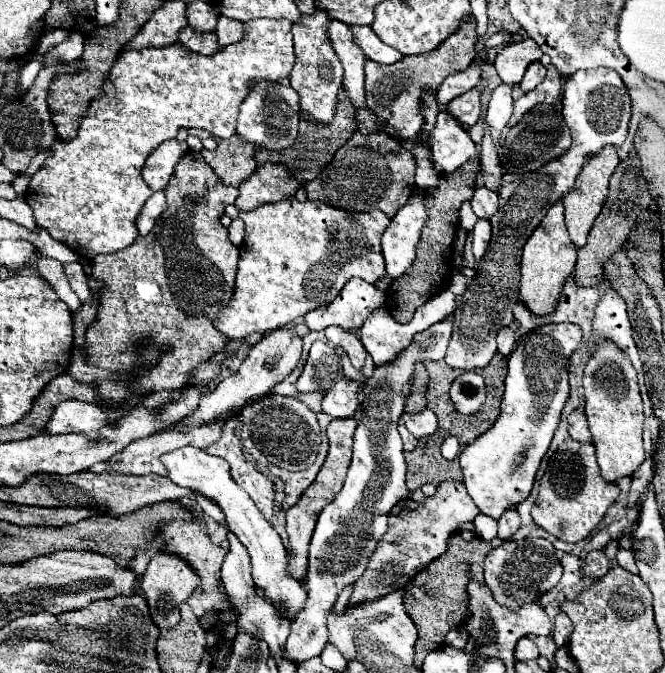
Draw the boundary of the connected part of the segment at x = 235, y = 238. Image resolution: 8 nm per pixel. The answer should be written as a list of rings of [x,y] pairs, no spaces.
[[[233,218],[227,232],[229,232],[229,242],[233,242],[235,246],[243,244],[243,222],[239,218]]]

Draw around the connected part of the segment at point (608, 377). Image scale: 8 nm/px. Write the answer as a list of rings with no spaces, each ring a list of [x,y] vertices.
[[[597,342],[597,348],[587,358],[583,370],[585,390],[585,414],[593,444],[597,448],[597,462],[601,476],[607,482],[615,482],[623,476],[631,476],[645,460],[643,450],[643,404],[637,386],[637,372],[631,360],[613,342]]]

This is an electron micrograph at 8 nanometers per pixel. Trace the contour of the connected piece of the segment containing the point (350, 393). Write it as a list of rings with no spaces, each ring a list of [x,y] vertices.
[[[341,378],[323,398],[323,412],[331,418],[355,418],[359,412],[357,400],[359,382]]]

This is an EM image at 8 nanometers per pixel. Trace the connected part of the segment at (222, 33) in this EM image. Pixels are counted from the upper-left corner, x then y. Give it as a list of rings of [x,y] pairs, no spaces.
[[[221,16],[215,34],[217,34],[221,46],[229,46],[233,42],[239,42],[243,38],[243,34],[245,34],[243,22],[233,20],[233,18],[227,18],[227,16]]]

